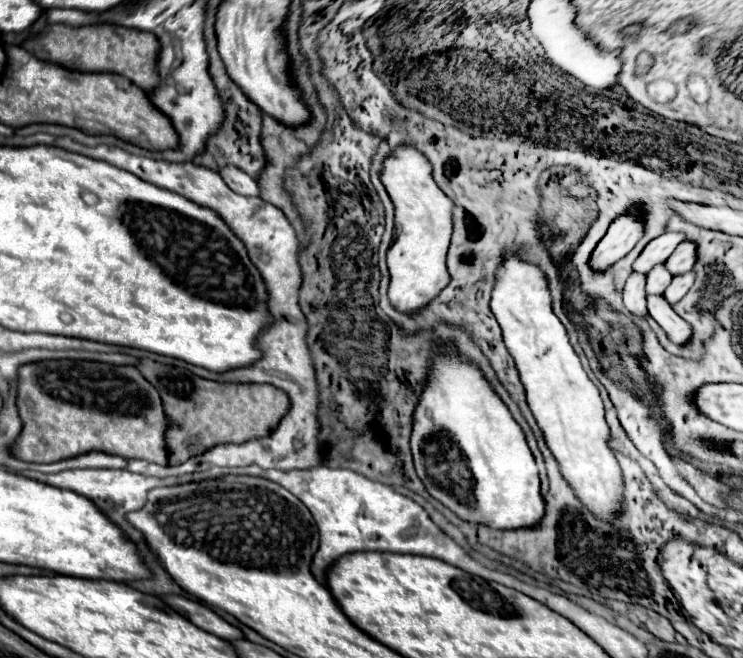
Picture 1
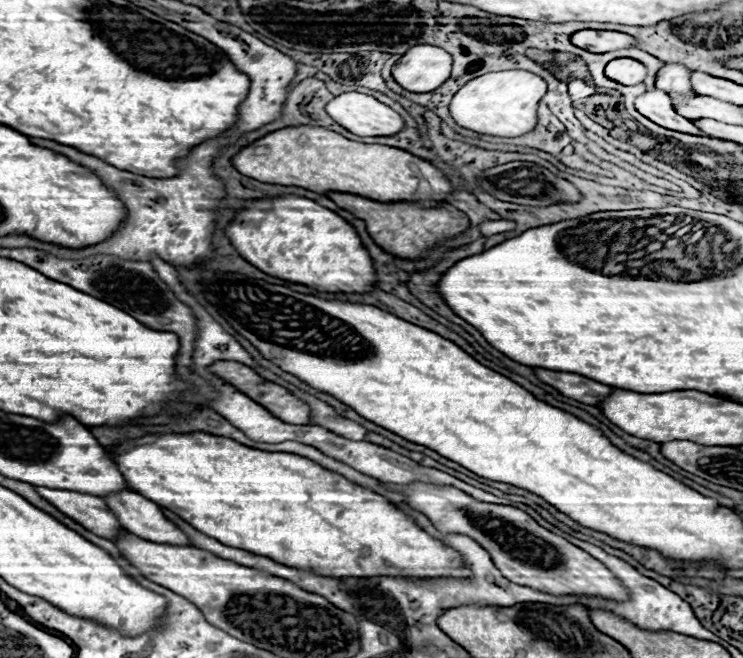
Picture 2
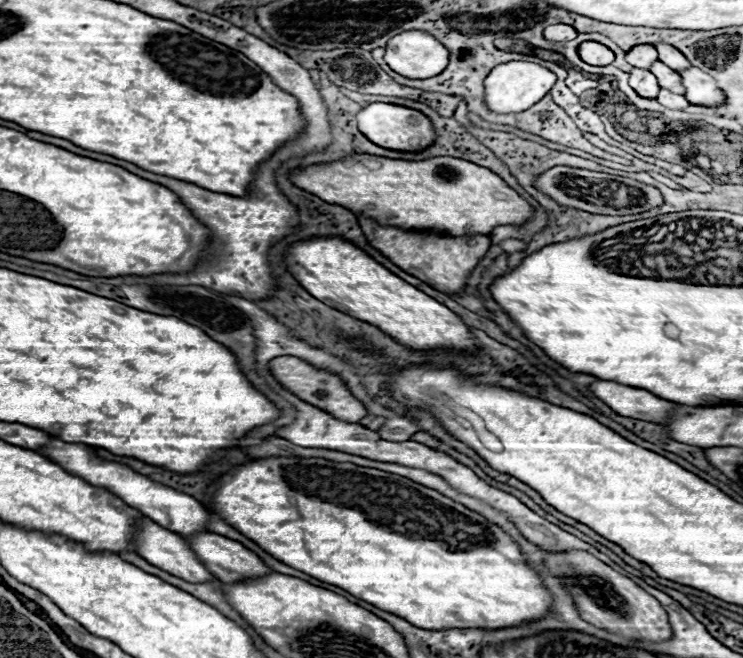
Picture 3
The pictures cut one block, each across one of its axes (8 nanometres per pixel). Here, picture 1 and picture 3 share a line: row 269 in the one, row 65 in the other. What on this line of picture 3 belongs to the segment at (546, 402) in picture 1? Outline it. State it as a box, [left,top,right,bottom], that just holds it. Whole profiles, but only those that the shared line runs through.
[484,60,556,114]

